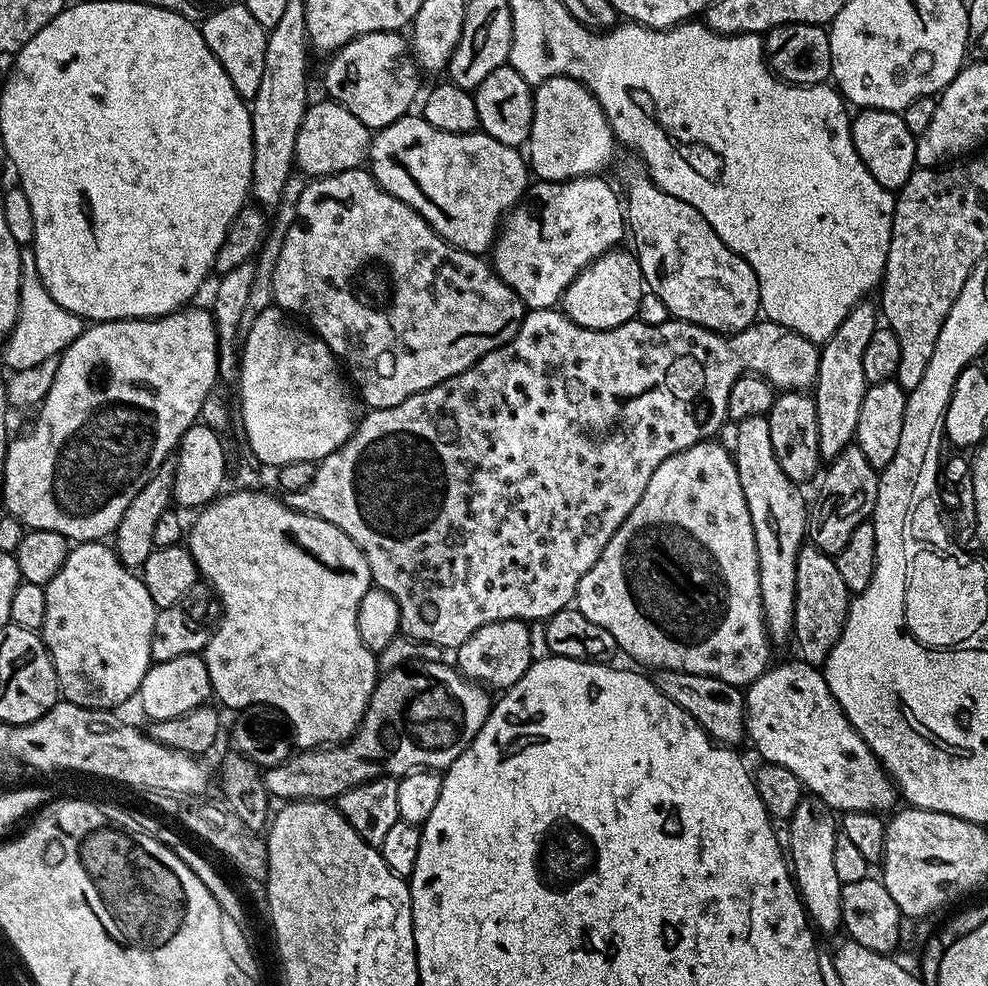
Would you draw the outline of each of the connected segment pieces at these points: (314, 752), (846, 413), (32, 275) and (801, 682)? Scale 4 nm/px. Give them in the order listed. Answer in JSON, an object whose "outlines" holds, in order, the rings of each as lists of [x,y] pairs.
{"outlines":[[[[414,660],[410,664],[398,666],[377,679],[362,722],[349,740],[335,746],[297,751],[278,766],[263,769],[265,790],[269,797],[278,798],[280,802],[332,802],[347,788],[365,784],[367,780],[375,780],[378,776],[399,778],[413,770],[447,770],[472,745],[472,739],[478,730],[482,730],[486,718],[492,713],[494,700],[488,696],[491,696],[489,689],[467,680],[451,663]]],[[[865,298],[859,304],[855,304],[842,318],[838,330],[830,334],[830,338],[825,340],[820,348],[820,361],[818,362],[818,374],[814,385],[814,399],[816,401],[816,413],[818,414],[818,450],[825,461],[832,461],[842,450],[846,450],[848,445],[856,438],[856,427],[858,426],[858,414],[862,410],[862,398],[868,389],[868,379],[862,370],[862,353],[866,351],[866,345],[870,343],[874,330],[878,327],[878,308],[875,303],[871,304],[871,299]]],[[[31,246],[21,247],[20,261],[22,262],[20,309],[12,333],[2,344],[4,360],[9,364],[12,372],[26,370],[29,366],[38,366],[38,362],[46,362],[46,358],[51,356],[59,357],[60,353],[66,351],[70,342],[74,342],[74,338],[78,338],[86,327],[85,321],[79,316],[58,306],[58,302],[50,298],[50,290],[46,290],[38,274],[38,262],[34,258],[34,250]]],[[[793,658],[789,664],[780,664],[777,668],[776,665],[769,667],[754,683],[747,685],[746,736],[749,741],[752,739],[753,746],[760,751],[761,761],[786,766],[786,770],[794,770],[805,789],[829,804],[837,813],[888,814],[897,807],[898,789],[891,776],[884,771],[884,765],[844,716],[839,702],[824,680],[823,671],[817,665],[806,664],[799,658]]]]}

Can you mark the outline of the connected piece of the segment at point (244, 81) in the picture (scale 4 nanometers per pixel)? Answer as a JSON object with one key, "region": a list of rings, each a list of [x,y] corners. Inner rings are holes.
{"region":[[[234,2],[214,14],[210,14],[199,25],[202,38],[206,38],[206,46],[222,62],[222,70],[226,70],[226,78],[234,82],[234,90],[241,100],[251,102],[258,94],[258,86],[262,86],[262,70],[266,70],[266,42],[268,34],[261,24],[246,10],[242,2]]]}

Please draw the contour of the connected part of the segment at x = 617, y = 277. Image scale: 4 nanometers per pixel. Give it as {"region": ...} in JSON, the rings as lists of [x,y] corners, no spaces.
{"region":[[[613,250],[599,256],[594,263],[583,268],[564,291],[562,311],[578,326],[606,330],[637,319],[636,311],[646,291],[644,275],[635,255],[631,251],[620,251]]]}

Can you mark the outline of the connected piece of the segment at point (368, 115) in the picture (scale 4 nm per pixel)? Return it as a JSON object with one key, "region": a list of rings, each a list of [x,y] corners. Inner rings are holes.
{"region":[[[375,32],[351,40],[331,57],[324,72],[324,88],[329,97],[341,104],[358,122],[370,130],[390,126],[398,118],[409,115],[422,73],[416,66],[412,49],[400,32]]]}

